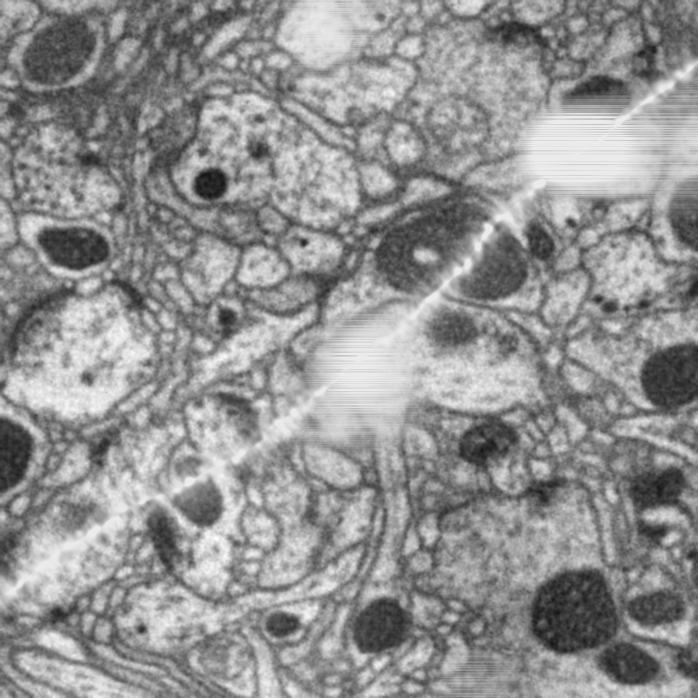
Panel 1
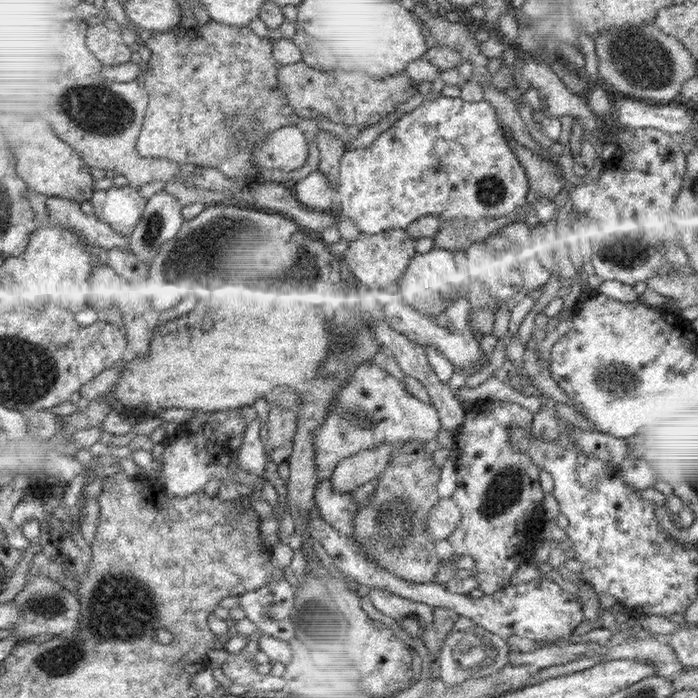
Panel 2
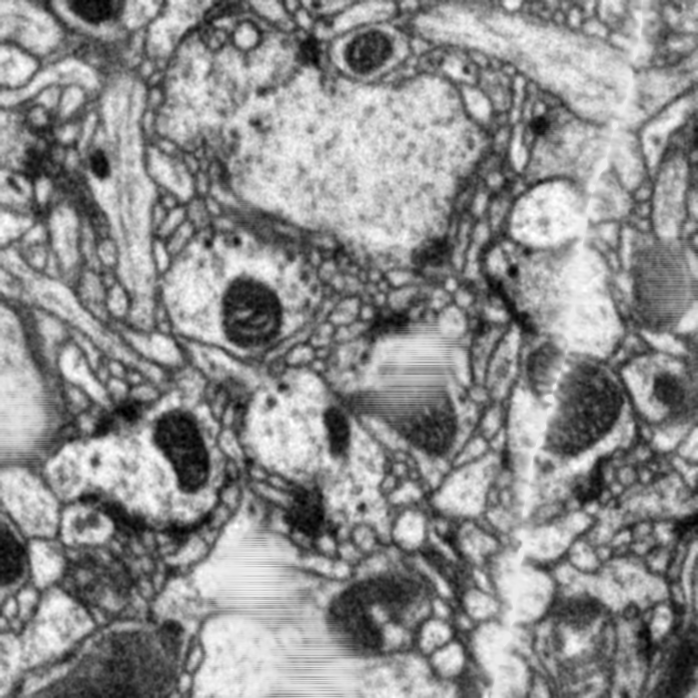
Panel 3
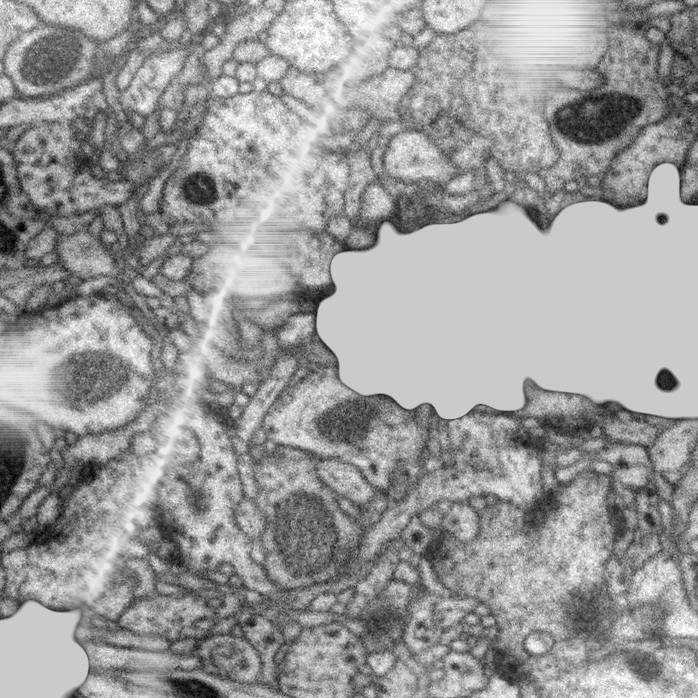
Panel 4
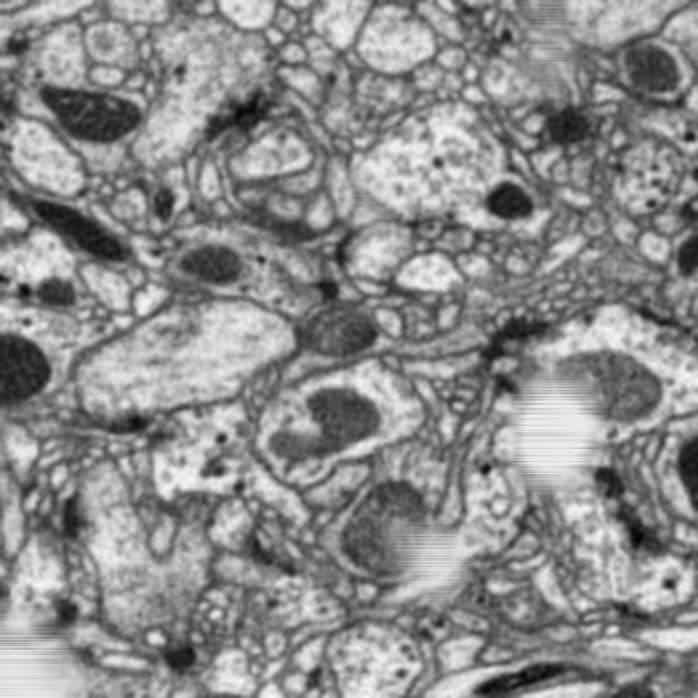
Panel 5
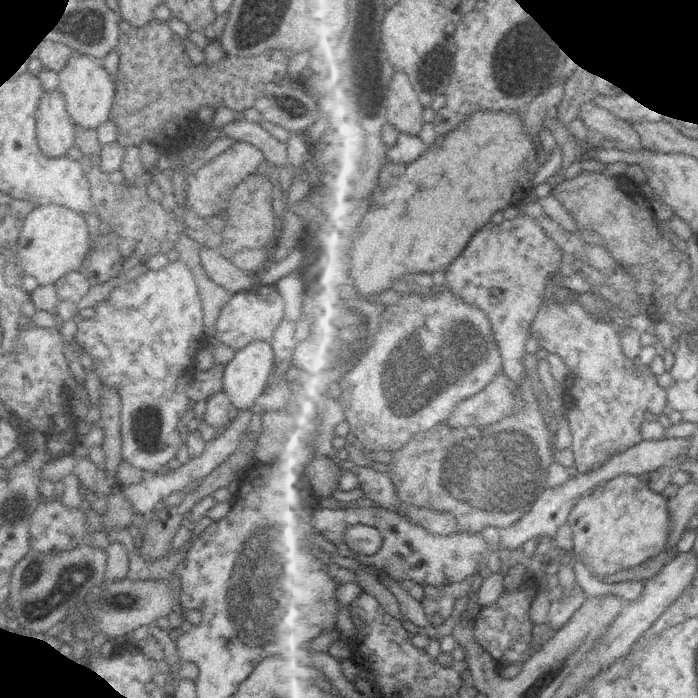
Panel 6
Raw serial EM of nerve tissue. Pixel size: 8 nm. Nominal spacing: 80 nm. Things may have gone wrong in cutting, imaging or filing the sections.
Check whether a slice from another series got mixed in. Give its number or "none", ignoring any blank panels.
3

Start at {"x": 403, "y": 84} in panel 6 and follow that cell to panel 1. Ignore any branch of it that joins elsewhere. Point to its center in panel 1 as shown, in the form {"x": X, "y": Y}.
{"x": 565, "y": 292}

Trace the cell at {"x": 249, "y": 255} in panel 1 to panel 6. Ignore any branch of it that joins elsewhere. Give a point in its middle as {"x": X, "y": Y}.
{"x": 245, "y": 375}

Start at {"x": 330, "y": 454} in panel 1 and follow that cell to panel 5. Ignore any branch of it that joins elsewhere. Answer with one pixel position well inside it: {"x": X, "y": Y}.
{"x": 339, "y": 487}

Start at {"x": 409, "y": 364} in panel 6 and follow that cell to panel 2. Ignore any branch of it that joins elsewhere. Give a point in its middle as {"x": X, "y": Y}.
{"x": 372, "y": 408}

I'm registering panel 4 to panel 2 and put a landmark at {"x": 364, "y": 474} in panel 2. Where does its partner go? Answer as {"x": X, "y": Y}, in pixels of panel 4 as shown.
{"x": 335, "y": 480}

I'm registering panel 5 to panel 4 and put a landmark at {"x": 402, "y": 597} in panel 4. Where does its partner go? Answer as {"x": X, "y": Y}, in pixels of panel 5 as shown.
{"x": 292, "y": 592}

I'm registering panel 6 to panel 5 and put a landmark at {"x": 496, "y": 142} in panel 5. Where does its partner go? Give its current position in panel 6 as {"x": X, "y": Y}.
{"x": 97, "y": 377}

